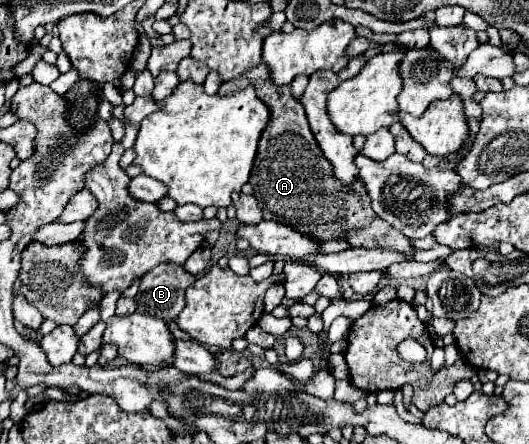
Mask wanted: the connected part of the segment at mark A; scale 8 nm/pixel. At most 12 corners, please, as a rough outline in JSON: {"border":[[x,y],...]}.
{"border":[[261,63],[271,109],[249,179],[263,217],[317,241],[377,217],[361,179],[337,185],[291,87]]}

